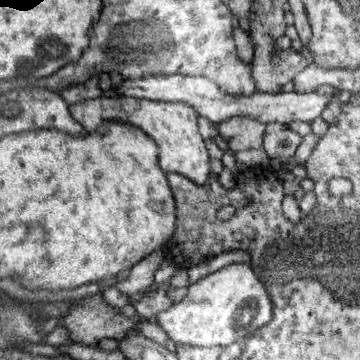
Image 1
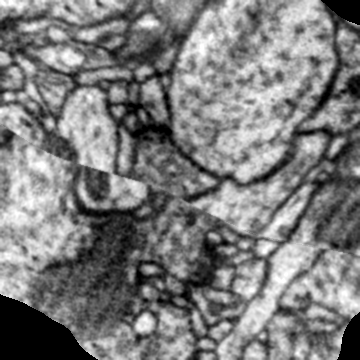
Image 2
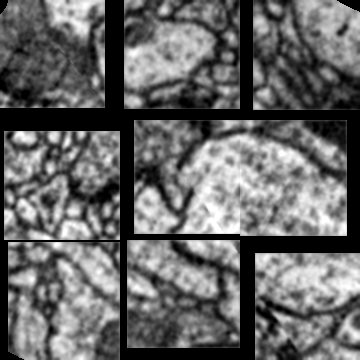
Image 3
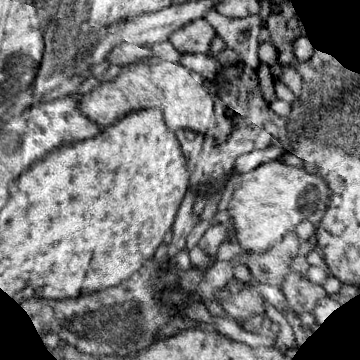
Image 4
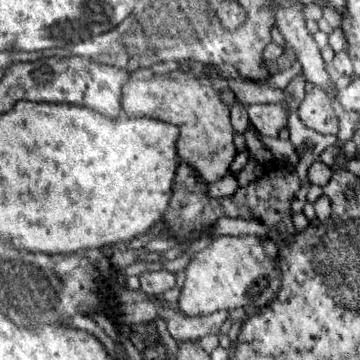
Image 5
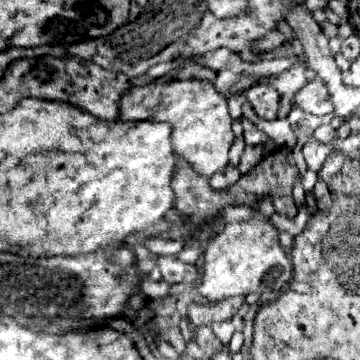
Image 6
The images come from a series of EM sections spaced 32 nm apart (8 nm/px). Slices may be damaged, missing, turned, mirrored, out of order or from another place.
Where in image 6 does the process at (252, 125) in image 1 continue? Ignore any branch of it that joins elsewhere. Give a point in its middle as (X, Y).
(266, 101)

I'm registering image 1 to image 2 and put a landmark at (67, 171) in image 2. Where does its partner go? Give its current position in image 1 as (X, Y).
(262, 341)

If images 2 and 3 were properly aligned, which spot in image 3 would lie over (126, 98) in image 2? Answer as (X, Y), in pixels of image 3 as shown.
(220, 82)

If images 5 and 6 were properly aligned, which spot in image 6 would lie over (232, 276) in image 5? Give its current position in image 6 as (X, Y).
(246, 264)

